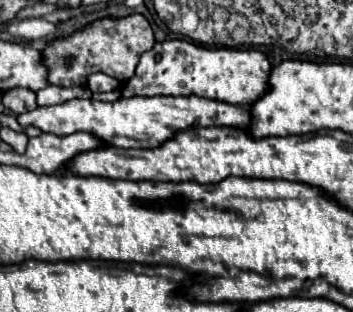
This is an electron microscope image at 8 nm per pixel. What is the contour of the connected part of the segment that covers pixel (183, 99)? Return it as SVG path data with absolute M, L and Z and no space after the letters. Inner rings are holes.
M133 96L119 98L117 102L99 100L69 100L55 106L39 106L31 112L17 116L21 126L37 126L39 130L55 136L69 136L75 132L91 132L99 136L105 144L119 148L157 148L165 140L171 140L179 130L185 128L209 128L209 126L229 126L229 128L249 128L251 112L245 106L233 106L227 102L217 102L199 96Z

